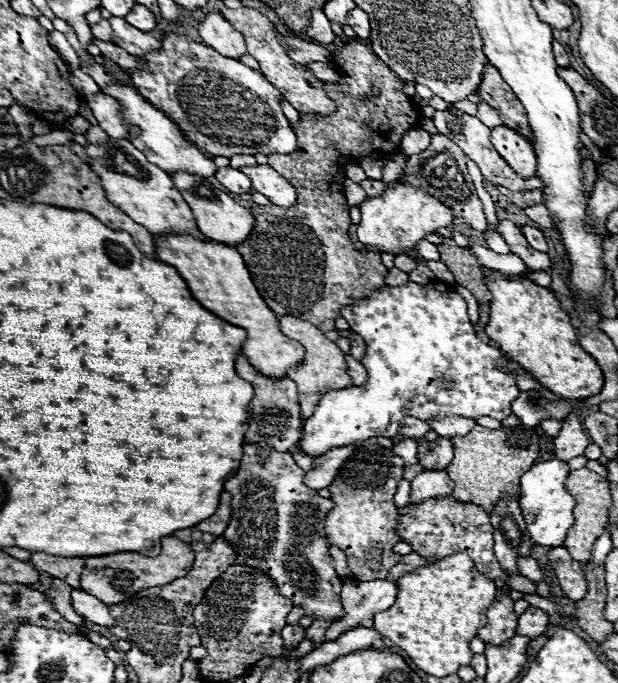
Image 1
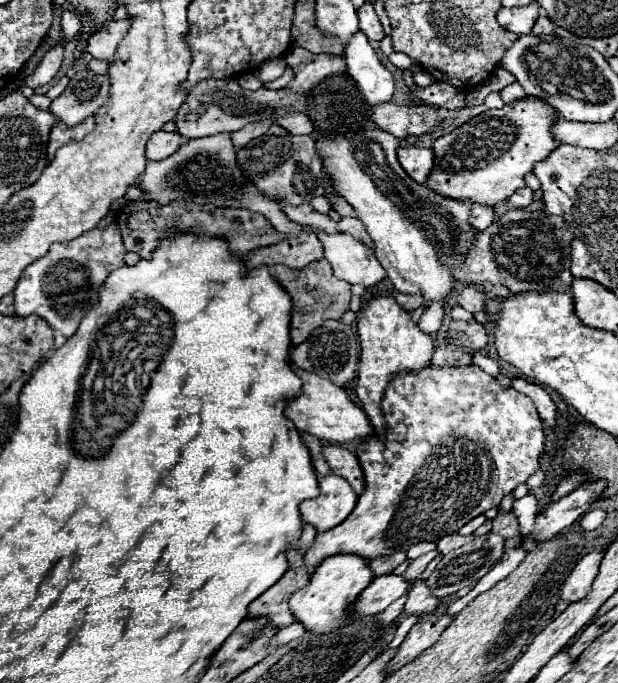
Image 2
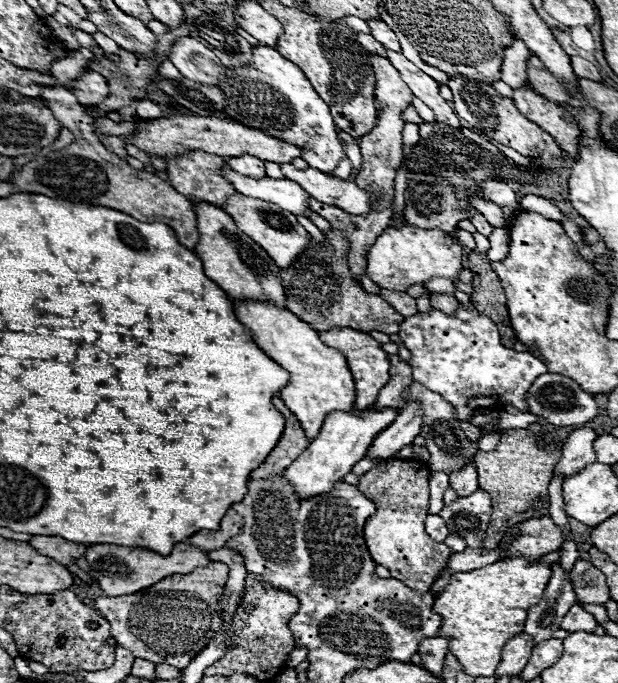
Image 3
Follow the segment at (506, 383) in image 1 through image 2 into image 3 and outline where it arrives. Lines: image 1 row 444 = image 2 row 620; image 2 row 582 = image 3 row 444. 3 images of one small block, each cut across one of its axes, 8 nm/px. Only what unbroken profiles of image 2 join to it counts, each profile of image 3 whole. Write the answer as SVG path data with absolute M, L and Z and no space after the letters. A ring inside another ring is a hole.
M370 406L368 410L356 412L330 412L320 428L320 434L310 440L306 450L284 470L286 480L292 482L298 496L318 496L320 492L332 490L332 484L340 482L344 474L352 470L356 462L366 456L368 446L372 444L374 436L388 428L400 410L396 408L376 408Z

